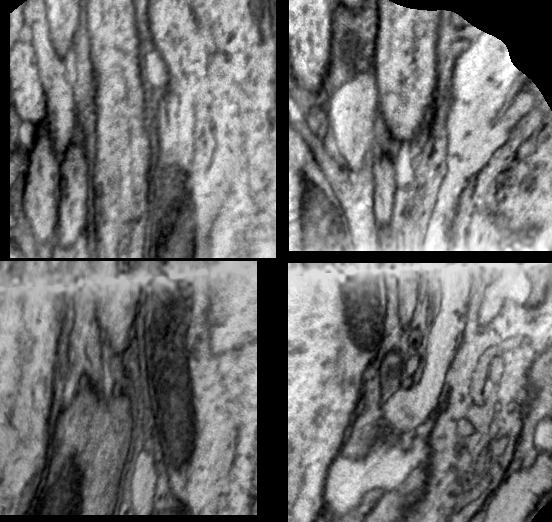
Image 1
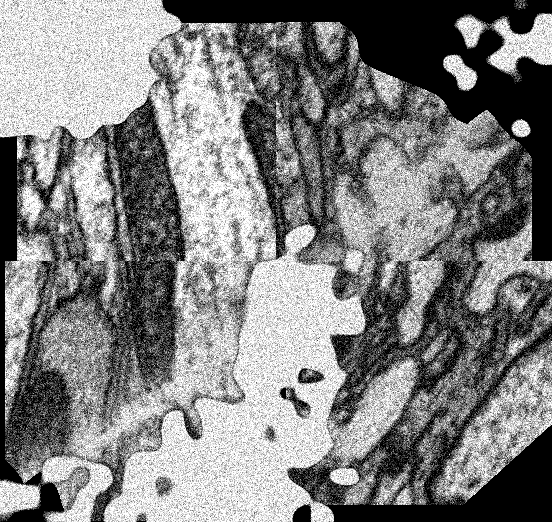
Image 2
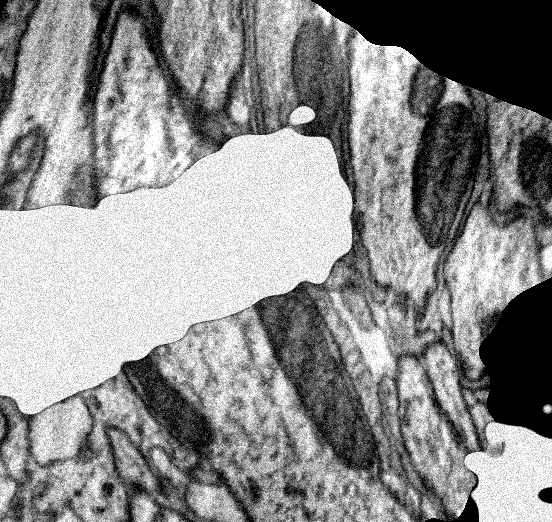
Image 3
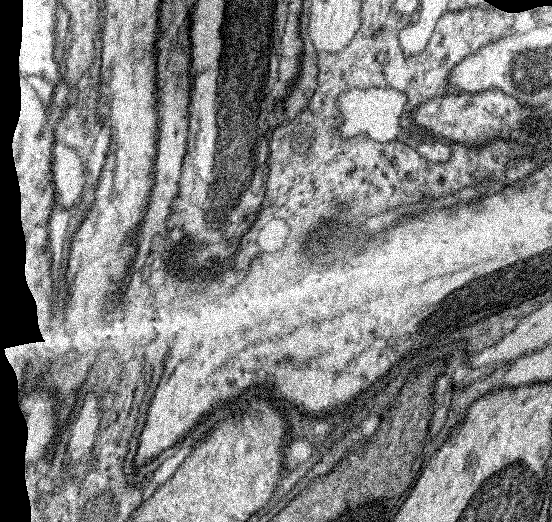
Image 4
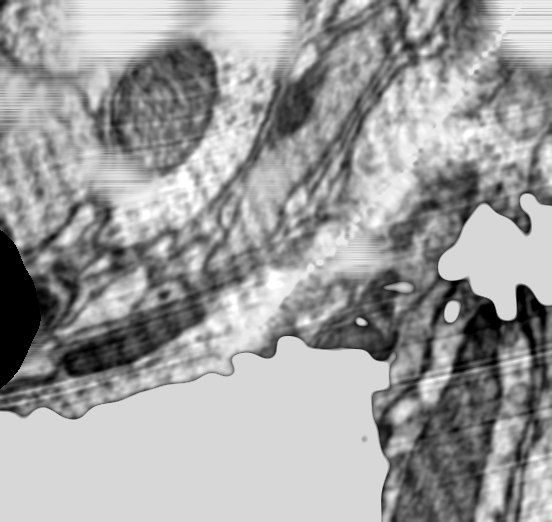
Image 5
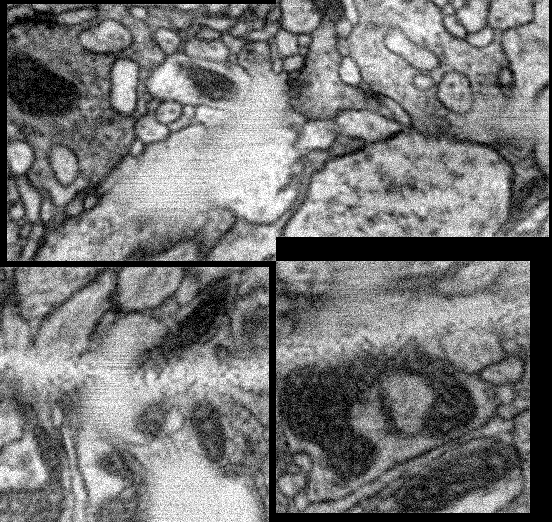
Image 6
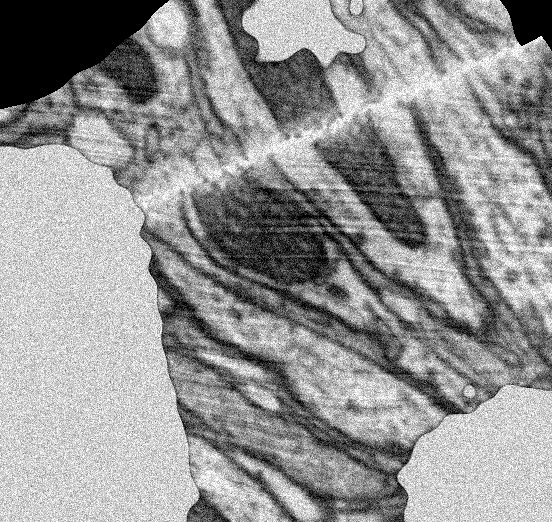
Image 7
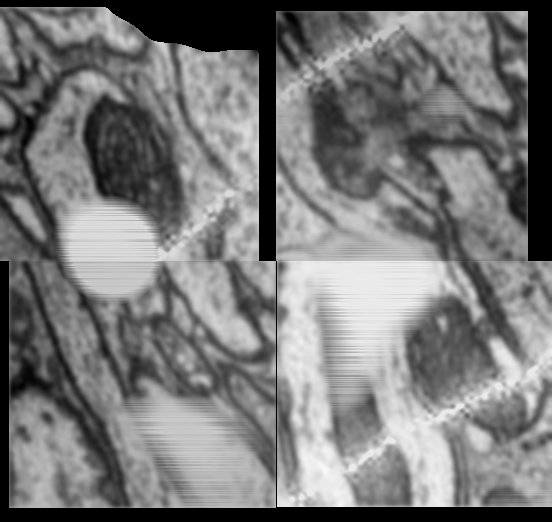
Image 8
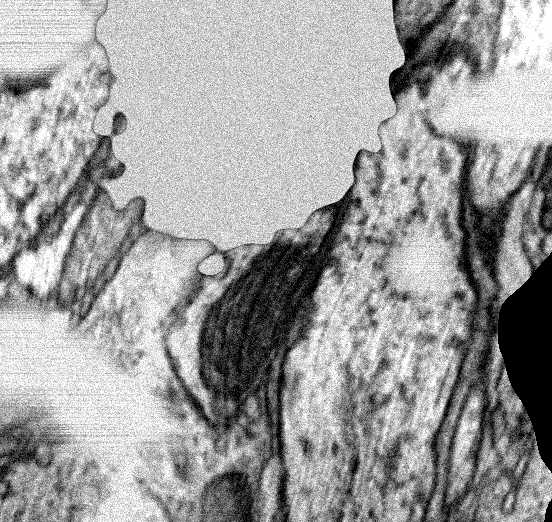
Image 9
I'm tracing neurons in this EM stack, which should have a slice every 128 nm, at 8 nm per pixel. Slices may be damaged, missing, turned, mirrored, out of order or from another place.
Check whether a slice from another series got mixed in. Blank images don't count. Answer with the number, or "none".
6

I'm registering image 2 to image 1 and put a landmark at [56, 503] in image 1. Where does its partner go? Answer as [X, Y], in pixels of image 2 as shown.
[34, 438]

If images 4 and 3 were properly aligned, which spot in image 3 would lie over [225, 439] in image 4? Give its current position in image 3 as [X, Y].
[190, 105]

